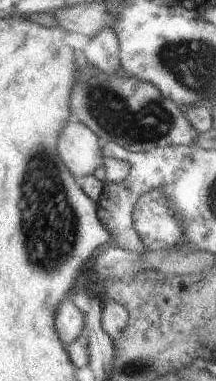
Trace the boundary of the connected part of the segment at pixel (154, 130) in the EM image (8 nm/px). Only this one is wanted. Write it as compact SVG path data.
M83 60L80 61L80 64L77 65L76 69L76 79L74 85L70 90L70 95L68 96L68 103L66 105L66 114L69 118L74 121L79 121L83 123L97 138L103 143L112 142L124 149L127 149L129 152L145 152L150 148L156 146L194 146L198 132L191 126L191 123L186 119L186 116L183 113L183 108L173 101L170 101L168 98L162 97L159 89L154 87L152 84L141 80L140 78L134 76L127 76L123 71L115 72L114 74L105 74L100 70L97 70L93 65L90 65L88 62Z

